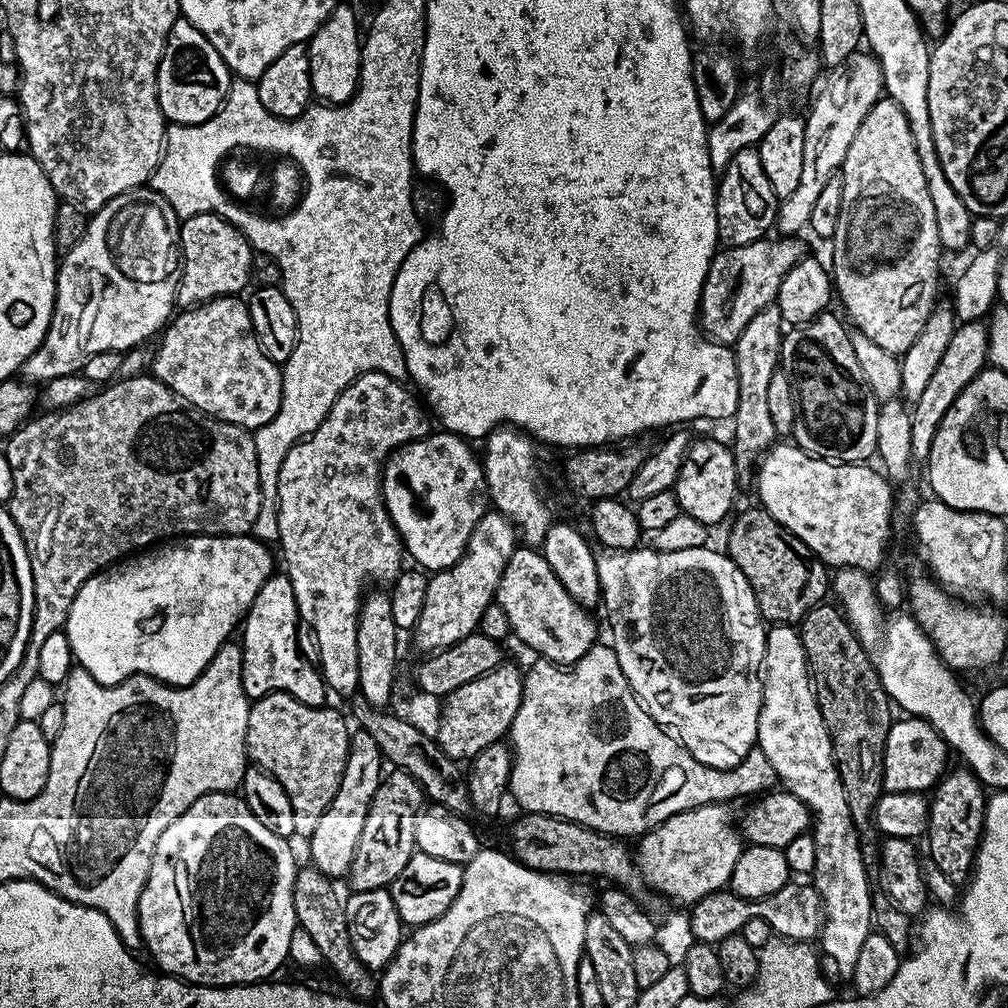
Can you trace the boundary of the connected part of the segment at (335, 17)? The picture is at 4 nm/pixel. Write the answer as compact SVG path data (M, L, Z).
M344 2L337 3L333 10L307 41L310 58L310 86L317 101L325 104L345 104L360 86L360 49L362 47L362 28L356 21L356 12Z

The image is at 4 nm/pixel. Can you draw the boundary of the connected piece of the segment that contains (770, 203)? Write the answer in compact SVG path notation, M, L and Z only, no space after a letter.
M755 147L738 150L730 158L718 180L716 190L716 234L724 248L746 246L755 240L765 239L773 231L777 217L778 201L766 170L762 170L762 158Z

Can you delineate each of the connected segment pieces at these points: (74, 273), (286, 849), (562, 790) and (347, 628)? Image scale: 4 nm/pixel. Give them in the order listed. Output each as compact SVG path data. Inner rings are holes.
M150 186L130 190L110 202L106 202L106 206L102 206L102 210L95 212L89 219L88 229L82 238L82 242L78 242L78 246L74 246L69 252L63 253L62 259L59 261L56 273L56 301L52 311L52 321L46 330L44 341L38 346L38 350L34 350L34 354L30 354L30 358L26 358L22 369L23 379L28 382L37 382L36 380L47 382L54 378L74 376L83 369L84 363L89 358L102 350L114 350L115 352L125 353L140 346L143 340L150 339L152 335L153 339L167 325L173 315L174 305L176 304L176 288L180 285L180 274L182 271L182 253L180 250L181 223L181 217L176 215L176 212L170 206L170 202L166 202L166 198L162 198L162 194L158 194Z
M211 792L198 802L194 802L166 830L162 830L162 838L158 838L158 846L154 850L154 858L150 862L150 874L146 878L146 886L138 898L138 926L143 947L148 947L152 960L157 964L161 973L175 976L190 984L199 984L206 988L230 988L233 984L259 984L267 981L288 960L290 950L290 934L296 929L294 914L294 882L298 871L296 856L285 837L270 834L254 814L245 806L243 799L232 792Z
M597 642L593 644L592 649L586 654L582 654L582 658L576 664L561 666L543 658L536 658L533 661L533 664L528 668L528 672L526 668L523 673L524 697L510 729L512 773L508 779L508 786L511 799L513 796L524 807L521 809L525 813L545 812L548 816L561 816L564 820L592 828L595 832L604 833L605 836L615 836L617 838L633 836L633 838L636 838L650 831L650 829L656 828L662 822L666 822L666 818L670 818L679 812L685 812L703 804L732 802L735 796L748 796L751 792L764 794L777 787L778 781L774 766L770 766L770 758L766 758L766 754L758 746L750 749L739 762L733 763L736 764L733 768L728 768L725 772L720 768L711 768L710 765L695 760L688 752L680 752L679 746L672 744L673 737L661 725L656 723L656 719L636 699L636 695L632 693L630 682L626 682L626 674L622 674L622 666L618 666L618 654L614 654L614 650L607 643Z
M367 372L362 374L350 386L346 386L346 390L342 390L342 394L338 394L338 398L334 402L334 406L326 414L326 418L322 422L322 426L318 426L318 430L314 430L305 440L300 440L290 450L290 454L286 454L286 462L282 462L282 470L278 470L278 490L276 491L276 509L278 510L278 534L280 535L278 547L284 551L284 564L286 574L290 578L290 582L294 586L294 598L296 599L297 613L306 623L312 627L312 632L316 635L316 648L320 651L320 664L318 660L318 671L324 677L325 685L329 689L332 688L338 695L348 698L353 692L359 689L358 682L358 618L360 617L360 602L366 595L366 589L369 586L388 586L400 575L402 565L400 563L406 560L406 553L403 544L400 542L400 532L394 526L394 522L390 518L390 514L384 505L384 495L380 489L380 478L384 463L388 461L388 457L398 448L412 443L413 440L422 440L429 435L428 420L429 413L426 411L425 405L412 397L413 389L405 386L401 381L390 378L381 372Z

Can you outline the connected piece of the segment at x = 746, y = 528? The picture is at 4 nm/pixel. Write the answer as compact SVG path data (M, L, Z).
M753 506L734 520L728 532L726 553L754 594L761 617L772 626L799 625L814 606L825 603L827 596L824 595L830 592L829 569L810 551L806 542L790 534L786 526L778 523L763 508Z

